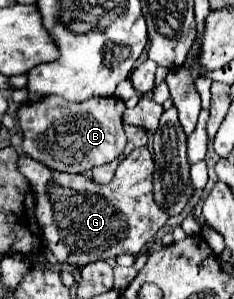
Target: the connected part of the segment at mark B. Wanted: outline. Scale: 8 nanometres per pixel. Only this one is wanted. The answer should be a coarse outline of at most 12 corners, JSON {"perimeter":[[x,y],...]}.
{"perimeter":[[45,97],[17,109],[23,151],[85,173],[127,143],[125,103]]}

